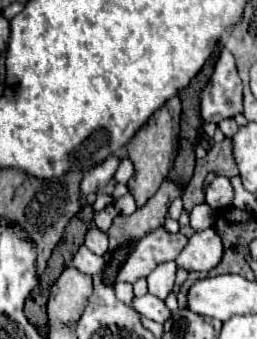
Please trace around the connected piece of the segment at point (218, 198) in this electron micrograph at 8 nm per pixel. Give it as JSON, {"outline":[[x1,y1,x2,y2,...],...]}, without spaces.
{"outline":[[216,176,208,186,206,186,206,204,214,210,230,206,234,200,234,188,228,178]]}

